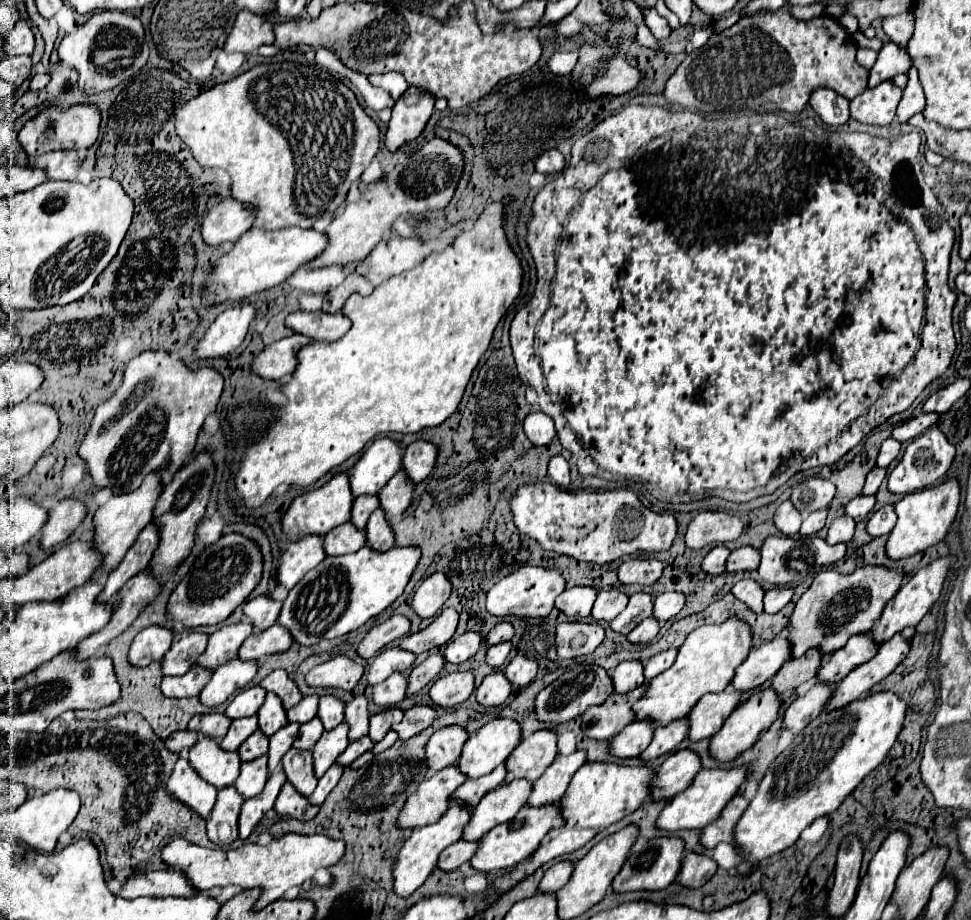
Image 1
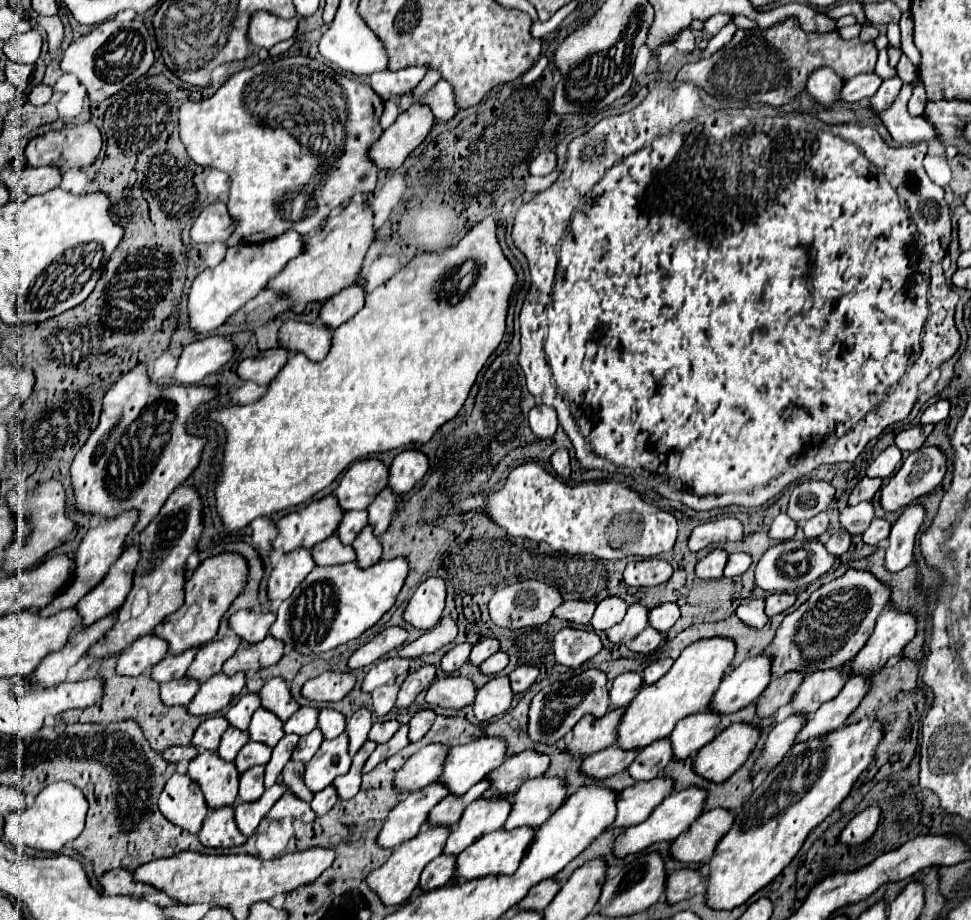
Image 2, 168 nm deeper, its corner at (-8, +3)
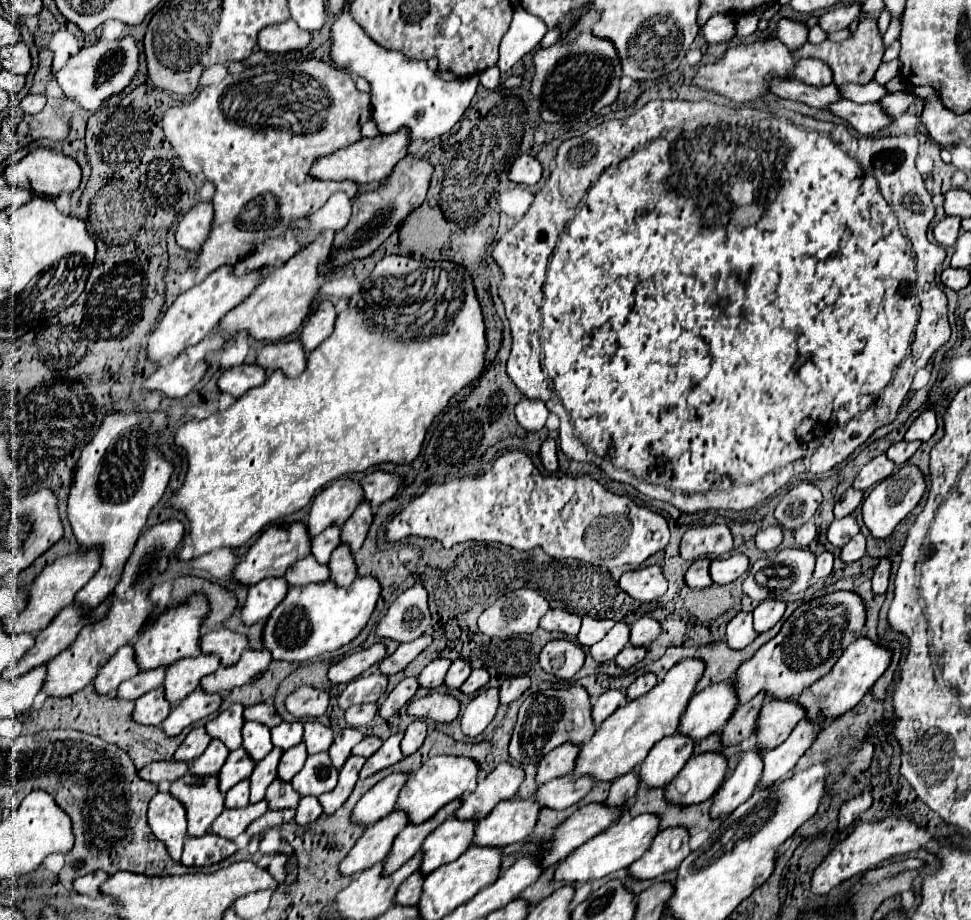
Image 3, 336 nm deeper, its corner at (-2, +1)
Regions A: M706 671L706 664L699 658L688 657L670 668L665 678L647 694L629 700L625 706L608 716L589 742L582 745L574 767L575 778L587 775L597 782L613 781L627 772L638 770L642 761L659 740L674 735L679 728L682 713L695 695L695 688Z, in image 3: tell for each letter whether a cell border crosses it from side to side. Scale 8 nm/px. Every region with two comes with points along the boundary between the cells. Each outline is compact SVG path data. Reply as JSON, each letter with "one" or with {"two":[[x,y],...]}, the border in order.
{"A":"one"}

